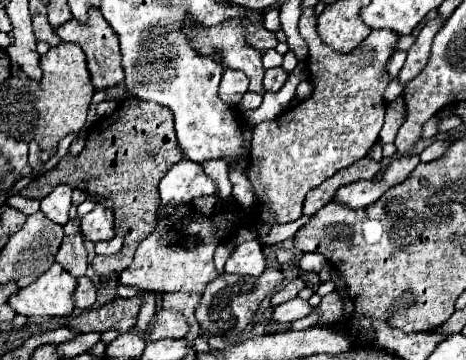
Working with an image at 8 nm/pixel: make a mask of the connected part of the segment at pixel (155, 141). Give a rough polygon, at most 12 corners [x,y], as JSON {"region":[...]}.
{"region":[[122,101],[90,127],[78,157],[20,191],[68,183],[108,201],[116,255],[106,285],[154,231],[158,183],[180,161],[170,109]]}

